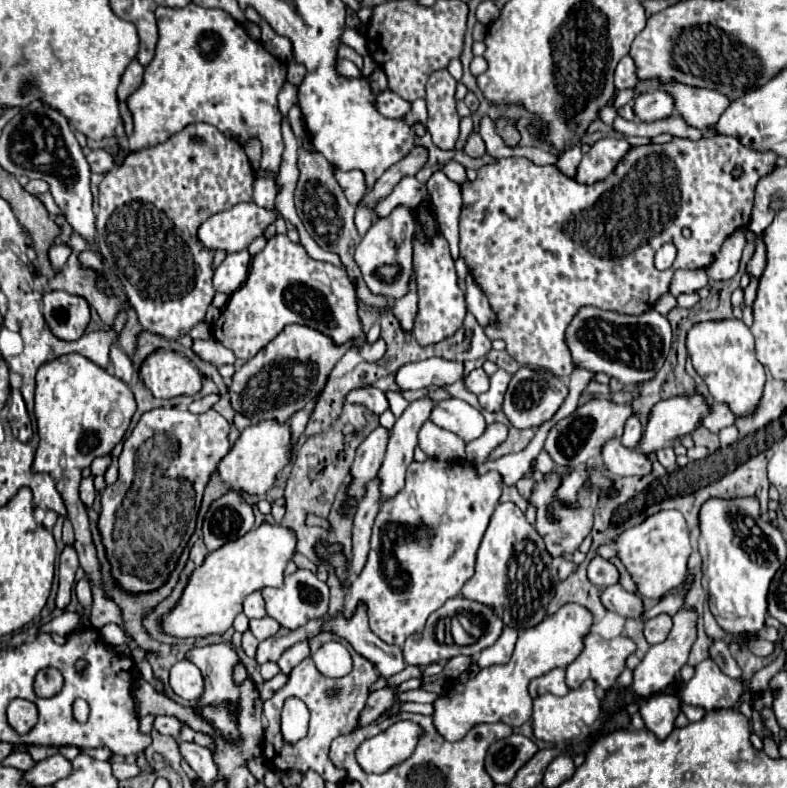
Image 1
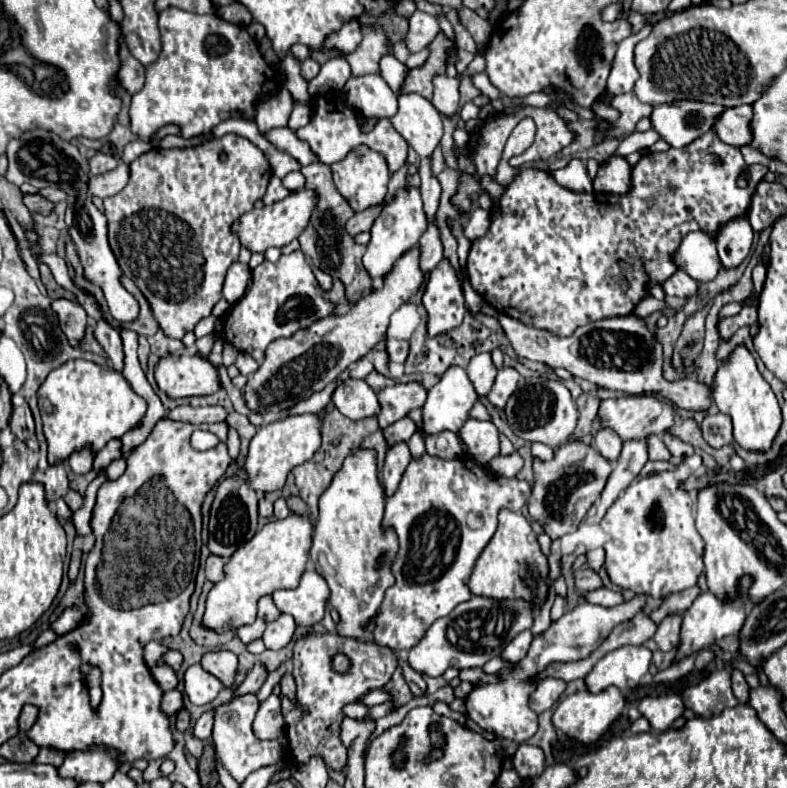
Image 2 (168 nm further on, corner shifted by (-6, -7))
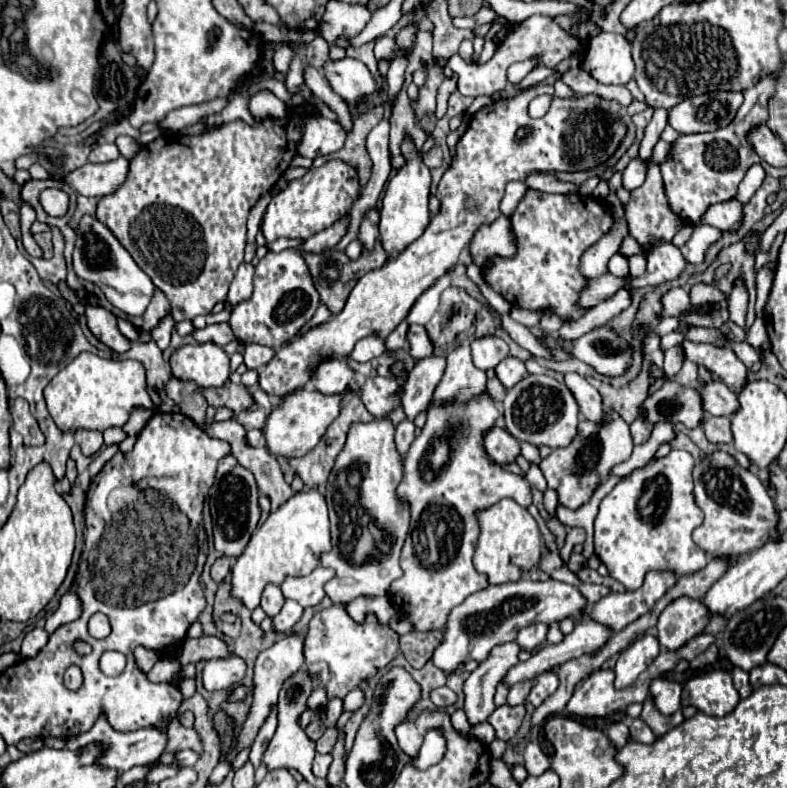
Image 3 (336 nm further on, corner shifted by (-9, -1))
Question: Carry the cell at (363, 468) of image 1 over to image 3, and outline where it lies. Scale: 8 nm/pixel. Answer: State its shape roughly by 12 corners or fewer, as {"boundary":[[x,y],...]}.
{"boundary":[[446,359],[416,361],[402,391],[408,421],[428,409]]}

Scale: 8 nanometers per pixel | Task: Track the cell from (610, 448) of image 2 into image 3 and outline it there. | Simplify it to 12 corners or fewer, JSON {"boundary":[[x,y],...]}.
{"boundary":[[578,373],[564,383],[576,397],[580,413],[592,423],[604,423],[600,393]]}

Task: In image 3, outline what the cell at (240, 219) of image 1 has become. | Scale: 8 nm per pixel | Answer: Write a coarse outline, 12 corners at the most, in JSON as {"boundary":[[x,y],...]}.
{"boundary":[[312,167],[272,197],[262,233],[308,239],[346,215],[354,167]]}

